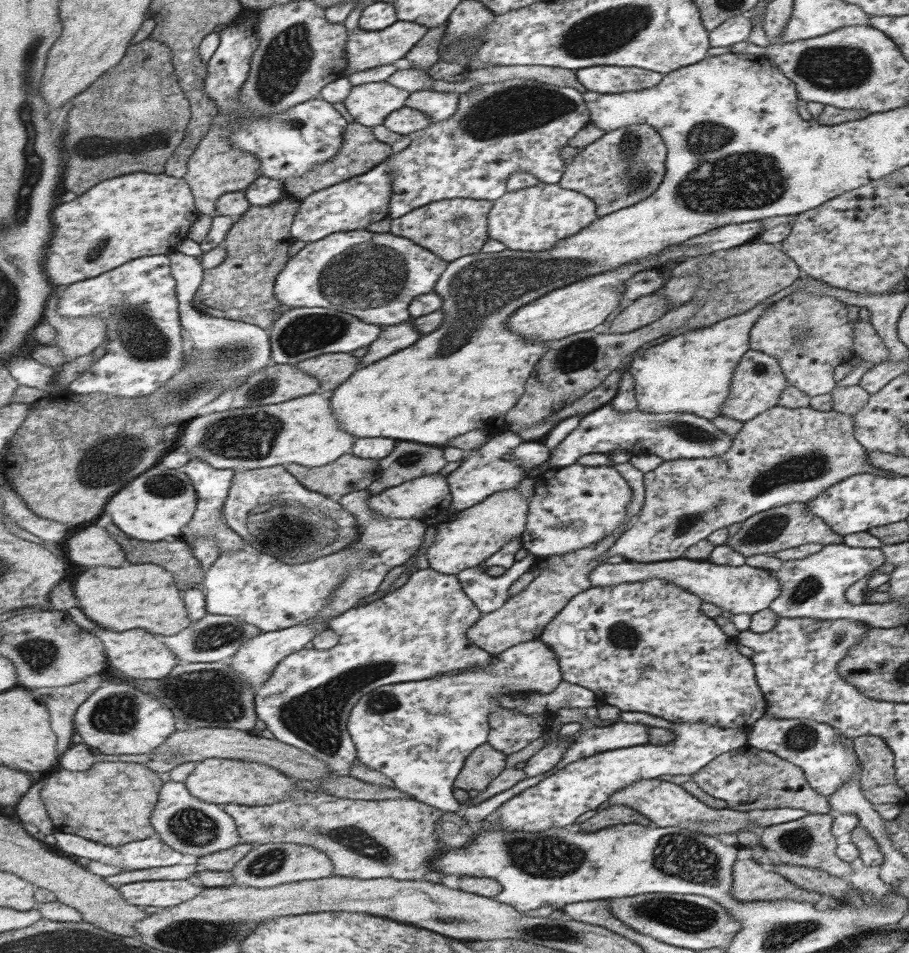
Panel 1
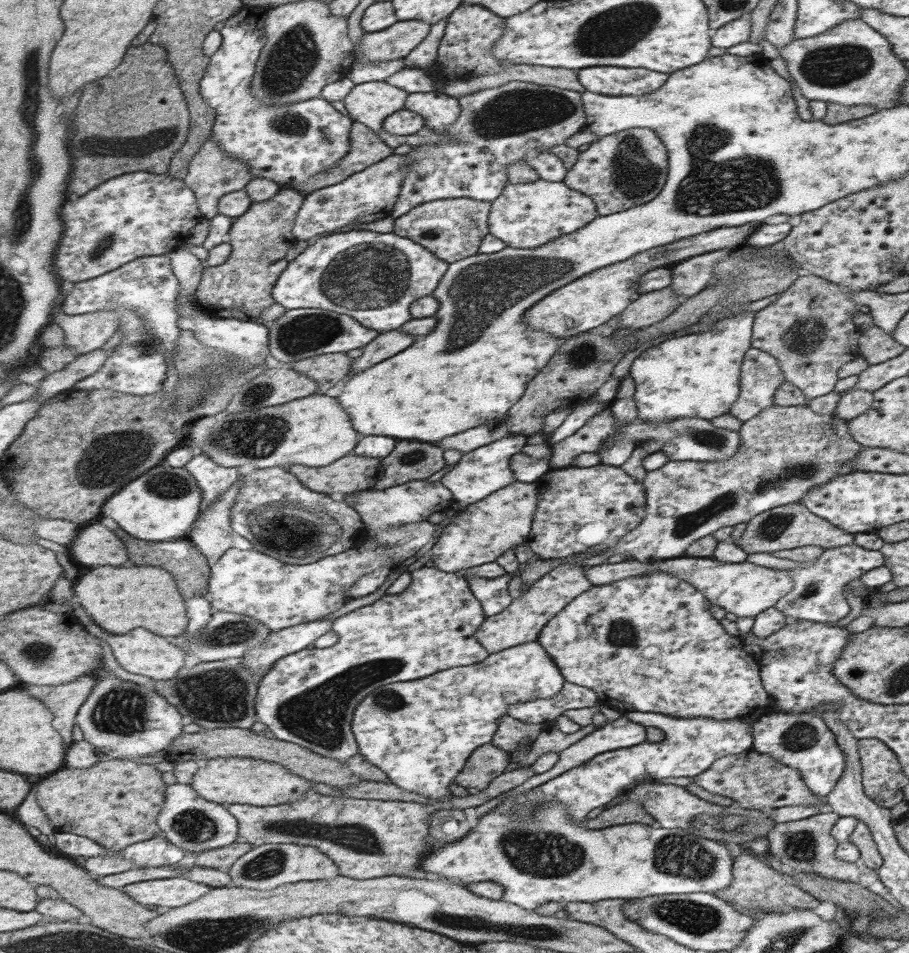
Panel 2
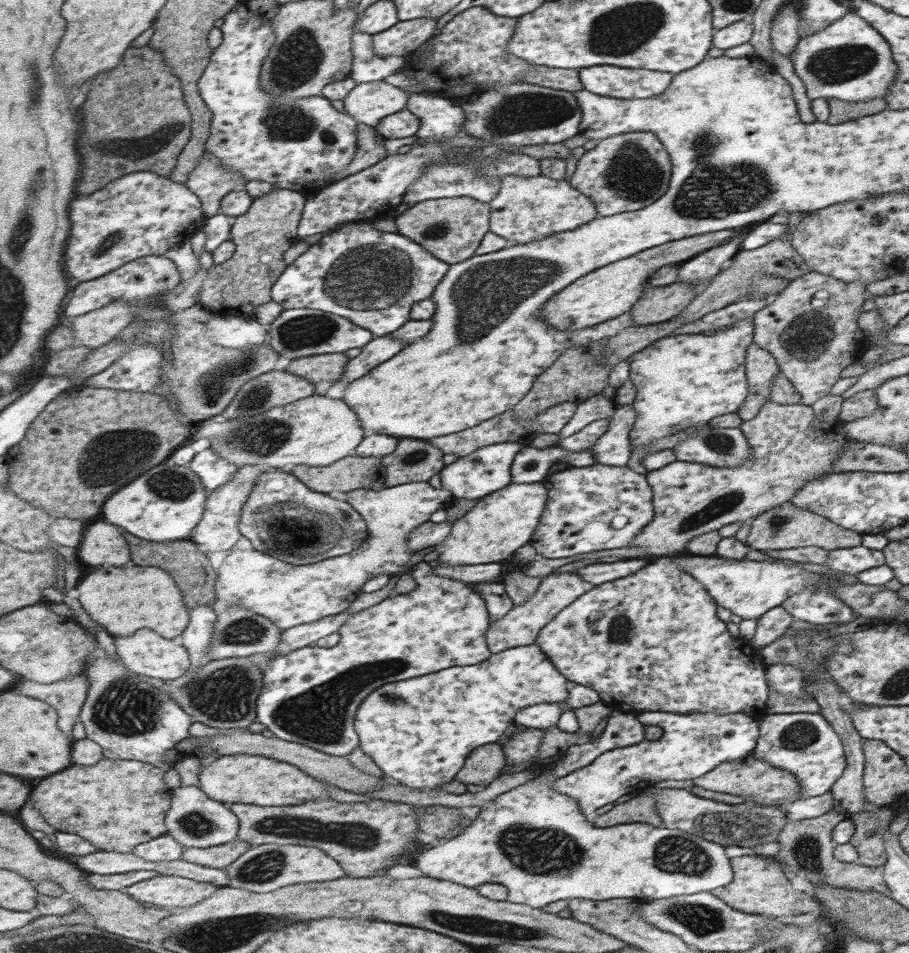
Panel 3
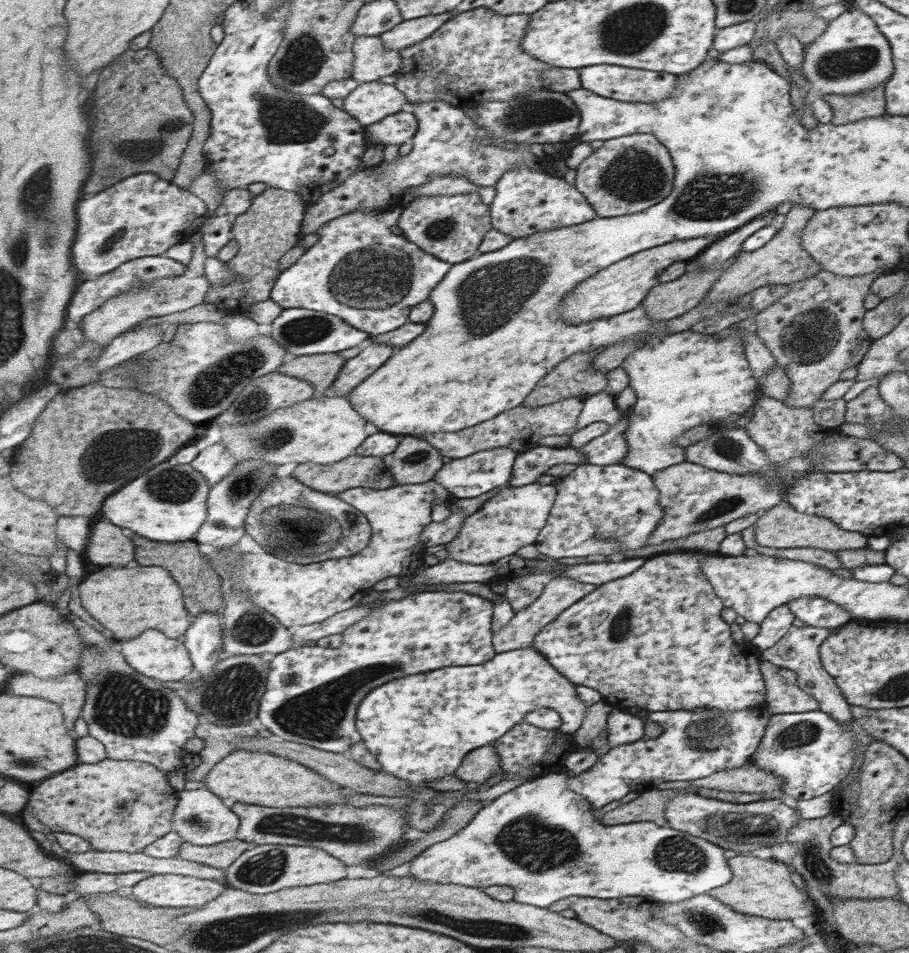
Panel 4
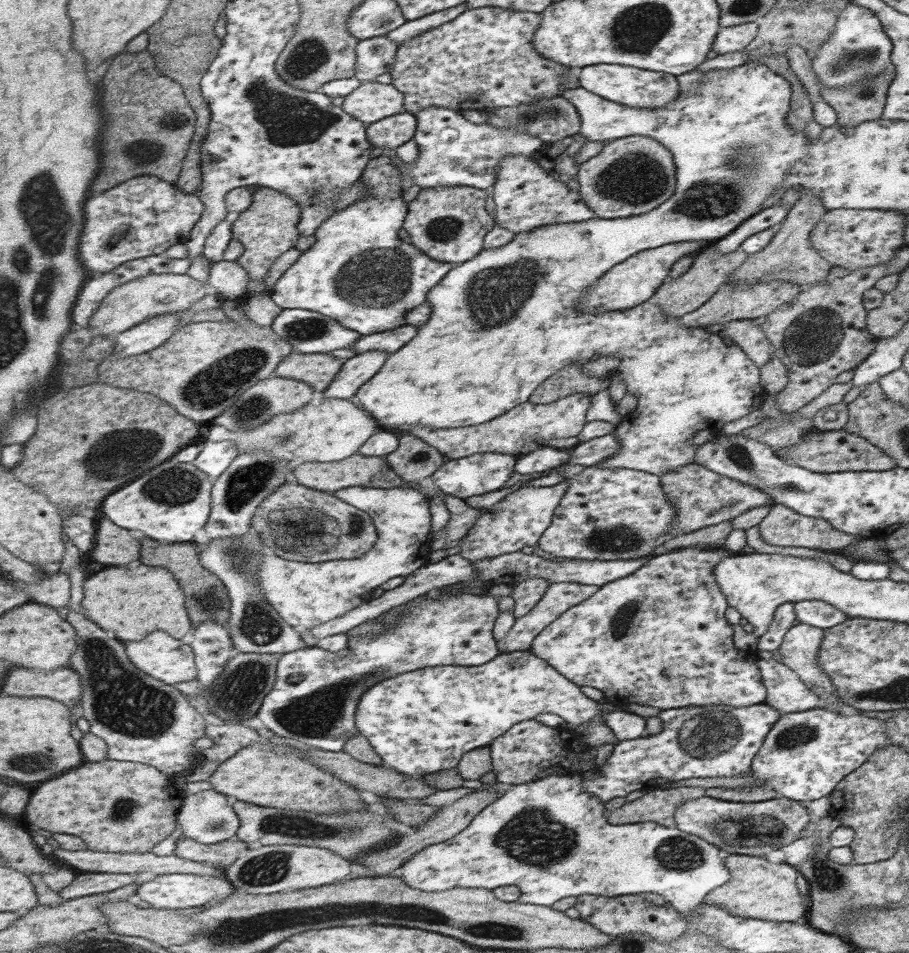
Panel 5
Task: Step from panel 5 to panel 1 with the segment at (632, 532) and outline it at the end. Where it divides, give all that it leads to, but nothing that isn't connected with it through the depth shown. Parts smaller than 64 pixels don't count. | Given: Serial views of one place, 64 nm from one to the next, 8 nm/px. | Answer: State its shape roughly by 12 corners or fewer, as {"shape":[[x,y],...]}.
{"shape":[[614,466],[534,477],[520,548],[570,553],[627,520]]}

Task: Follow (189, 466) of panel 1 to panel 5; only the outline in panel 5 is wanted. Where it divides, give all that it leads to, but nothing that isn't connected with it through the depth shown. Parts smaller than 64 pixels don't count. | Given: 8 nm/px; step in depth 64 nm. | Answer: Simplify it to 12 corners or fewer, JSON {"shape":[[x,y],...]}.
{"shape":[[209,440],[193,463],[218,479],[237,457],[230,440]]}

